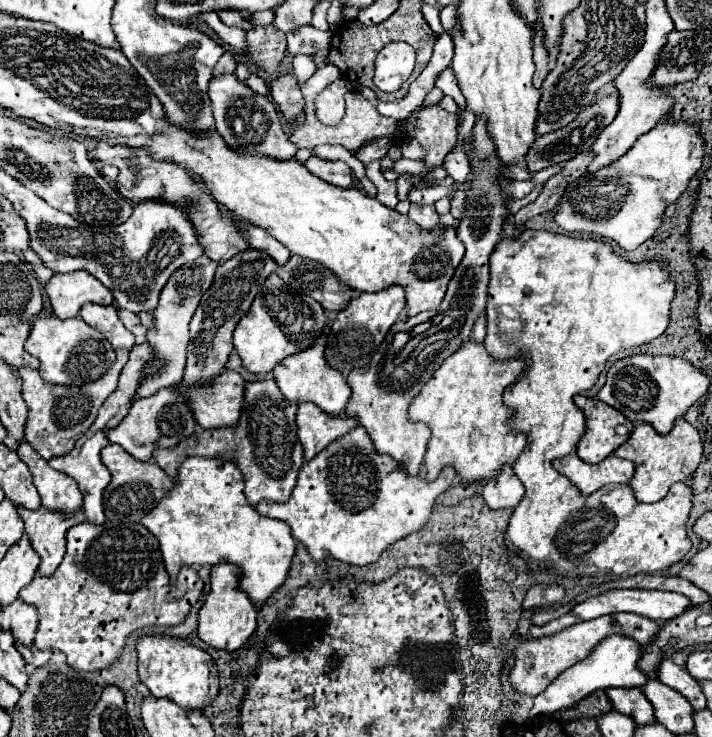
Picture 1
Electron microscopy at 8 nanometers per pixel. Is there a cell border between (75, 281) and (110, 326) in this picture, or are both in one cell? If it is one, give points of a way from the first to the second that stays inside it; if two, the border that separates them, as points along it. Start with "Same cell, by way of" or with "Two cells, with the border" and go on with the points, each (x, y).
Two cells, with the border (80, 315), (82, 306), (84, 306), (84, 304), (87, 303), (102, 306), (109, 306), (114, 304)

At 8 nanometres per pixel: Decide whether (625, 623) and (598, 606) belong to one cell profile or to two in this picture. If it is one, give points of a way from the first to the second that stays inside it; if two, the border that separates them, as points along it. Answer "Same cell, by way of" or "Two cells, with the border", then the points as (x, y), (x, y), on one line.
Two cells, with the border (577, 624), (578, 622), (595, 620), (600, 618), (600, 616), (615, 613), (634, 613), (635, 615), (653, 620)

